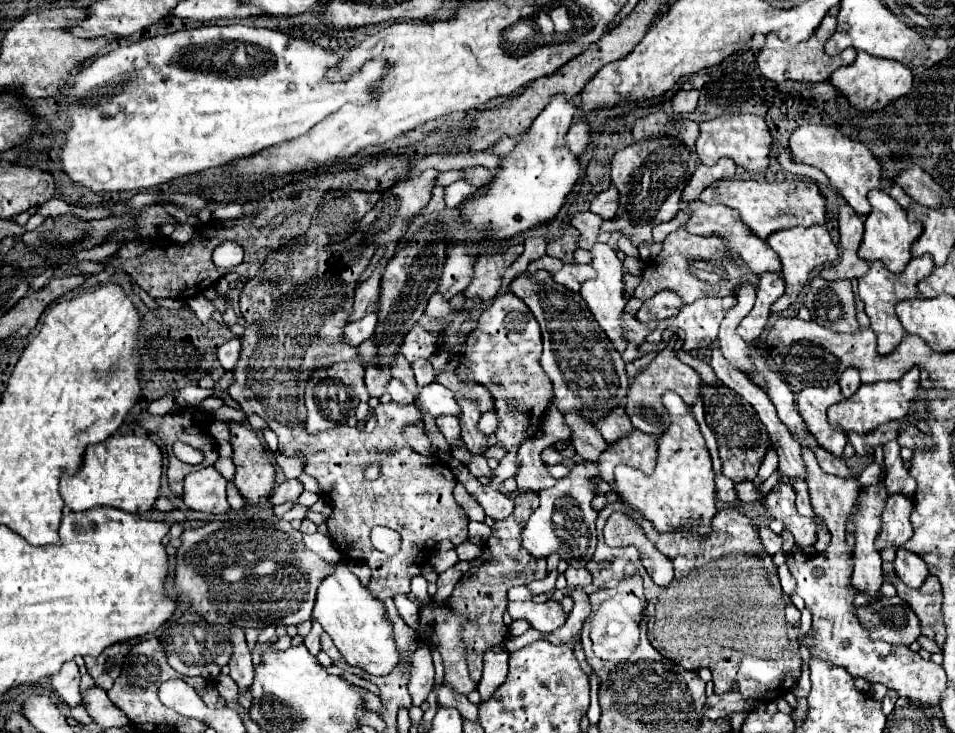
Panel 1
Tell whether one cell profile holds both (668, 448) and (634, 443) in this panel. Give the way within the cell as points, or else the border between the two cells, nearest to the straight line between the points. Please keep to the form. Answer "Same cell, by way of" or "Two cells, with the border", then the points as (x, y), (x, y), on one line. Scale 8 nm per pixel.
Two cells, with the border (612, 485), (615, 481), (615, 468), (620, 465), (638, 468), (646, 475), (654, 472), (658, 458), (658, 437)

